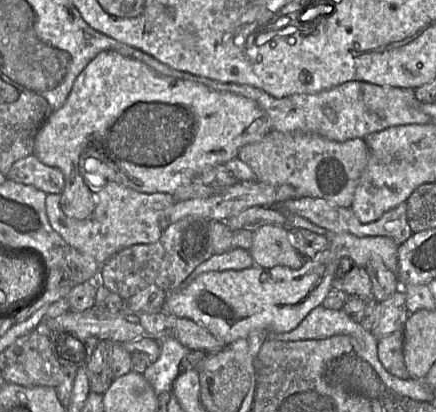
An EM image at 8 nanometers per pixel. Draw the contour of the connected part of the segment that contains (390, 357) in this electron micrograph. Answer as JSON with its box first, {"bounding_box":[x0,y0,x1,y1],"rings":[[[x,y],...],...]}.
{"bounding_box":[378,328,411,379],"rings":[[[403,328],[380,338],[378,357],[389,373],[401,379],[409,379],[411,377],[404,363],[403,343]]]}

